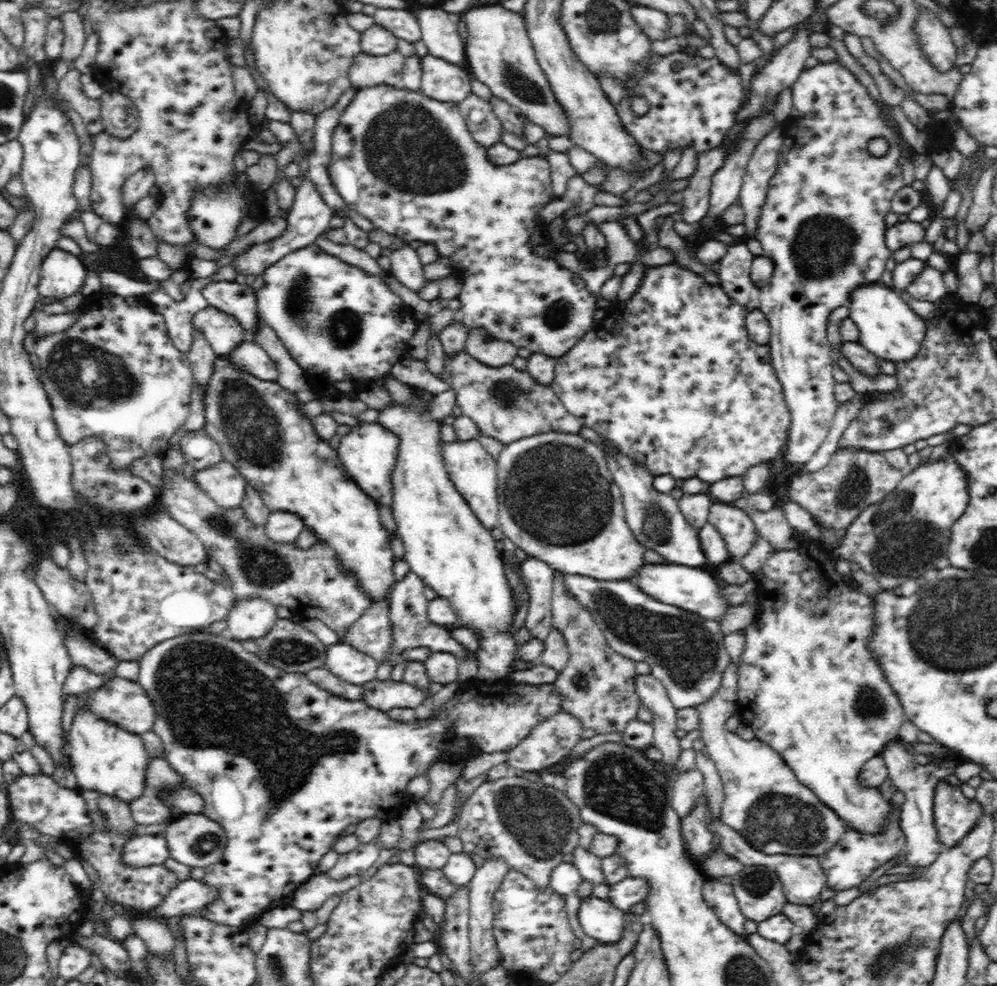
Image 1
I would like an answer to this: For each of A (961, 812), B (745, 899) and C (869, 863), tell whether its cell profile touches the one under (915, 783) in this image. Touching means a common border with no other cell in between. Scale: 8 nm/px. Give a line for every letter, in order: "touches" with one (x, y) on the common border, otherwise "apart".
A: touches (933, 814)
B: apart
C: touches (901, 828)

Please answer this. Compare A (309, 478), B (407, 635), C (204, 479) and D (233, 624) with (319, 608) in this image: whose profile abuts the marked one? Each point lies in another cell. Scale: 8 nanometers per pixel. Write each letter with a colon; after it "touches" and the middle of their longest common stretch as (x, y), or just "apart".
A: touches (329, 544)
B: apart
C: touches (219, 504)
D: touches (257, 597)

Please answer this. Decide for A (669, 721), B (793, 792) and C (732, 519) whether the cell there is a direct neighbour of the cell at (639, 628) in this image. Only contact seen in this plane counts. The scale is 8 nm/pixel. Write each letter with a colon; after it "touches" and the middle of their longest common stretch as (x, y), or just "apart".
A: touches (665, 690)
B: touches (717, 688)
C: apart

